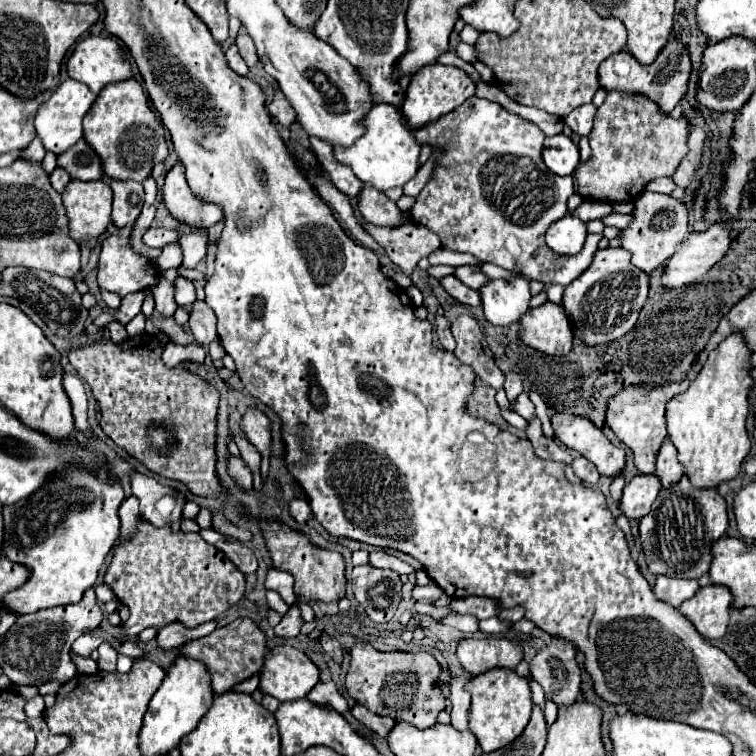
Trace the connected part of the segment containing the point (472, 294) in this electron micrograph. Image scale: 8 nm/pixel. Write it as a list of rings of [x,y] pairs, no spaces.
[[[447,275],[441,279],[441,285],[443,289],[459,303],[463,305],[471,305],[471,307],[479,307],[481,305],[481,297],[479,297],[479,291],[463,285],[455,275]]]

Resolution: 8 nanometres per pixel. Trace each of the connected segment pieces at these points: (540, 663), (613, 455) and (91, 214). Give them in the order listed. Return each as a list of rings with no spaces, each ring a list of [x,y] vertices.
[[[553,637],[553,641],[549,645],[545,645],[541,651],[537,651],[533,661],[529,663],[533,679],[543,687],[545,697],[549,701],[553,701],[557,705],[557,709],[567,707],[581,697],[581,689],[579,689],[581,671],[579,671],[575,657],[577,657],[577,651],[575,651],[573,645],[563,645],[557,637]]]
[[[555,413],[551,417],[555,439],[565,447],[581,453],[591,463],[597,465],[599,473],[605,477],[619,477],[625,469],[625,451],[615,447],[599,427],[589,419]]]
[[[69,181],[63,191],[69,237],[79,243],[105,233],[111,221],[111,201],[113,193],[105,181]]]

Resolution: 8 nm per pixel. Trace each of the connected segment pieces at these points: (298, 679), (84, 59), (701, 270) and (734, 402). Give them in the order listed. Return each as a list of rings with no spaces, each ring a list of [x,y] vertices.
[[[291,645],[273,647],[259,673],[259,689],[279,701],[305,697],[319,683],[319,669]]]
[[[87,37],[75,45],[67,59],[67,73],[97,95],[109,83],[131,79],[131,63],[117,41]]]
[[[725,223],[711,225],[703,233],[691,233],[665,263],[661,285],[665,289],[677,289],[701,279],[727,253],[729,245],[731,235]]]
[[[729,335],[715,351],[711,351],[691,387],[667,403],[667,437],[677,449],[685,475],[697,489],[715,489],[721,483],[735,479],[743,459],[749,455],[751,441],[745,429],[749,413],[747,395],[751,389],[749,357],[751,351],[741,335]]]

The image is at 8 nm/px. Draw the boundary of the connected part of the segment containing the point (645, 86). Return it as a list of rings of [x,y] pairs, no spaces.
[[[671,37],[653,65],[637,63],[631,55],[627,55],[627,51],[611,55],[611,59],[605,59],[599,65],[599,83],[605,91],[623,91],[623,93],[647,97],[647,99],[655,101],[663,109],[665,115],[669,115],[687,91],[689,71],[691,71],[691,61],[689,61],[687,49],[675,37]]]

